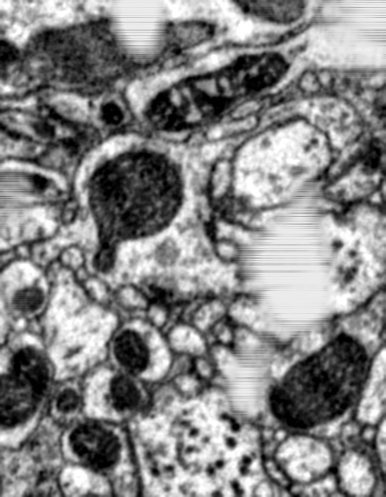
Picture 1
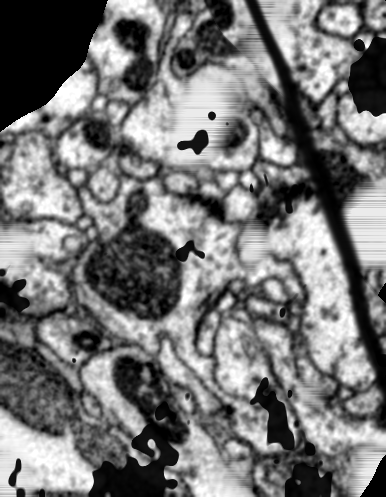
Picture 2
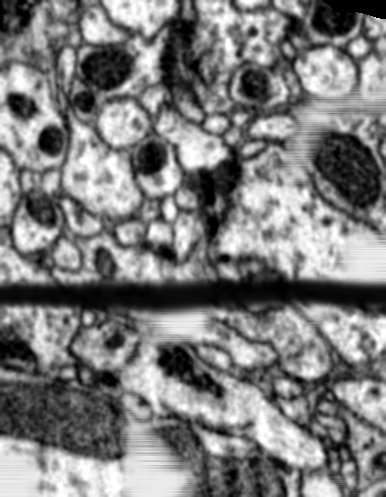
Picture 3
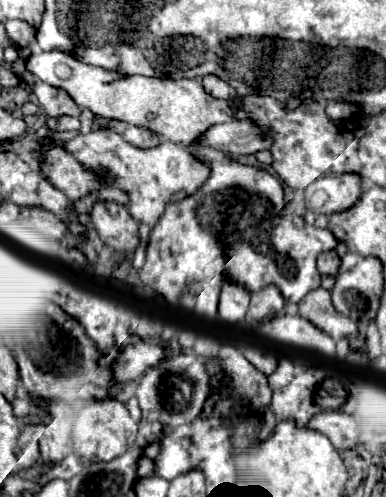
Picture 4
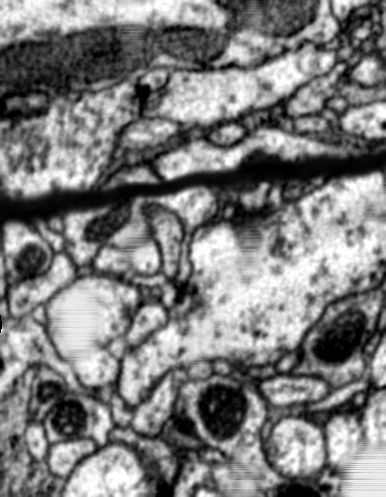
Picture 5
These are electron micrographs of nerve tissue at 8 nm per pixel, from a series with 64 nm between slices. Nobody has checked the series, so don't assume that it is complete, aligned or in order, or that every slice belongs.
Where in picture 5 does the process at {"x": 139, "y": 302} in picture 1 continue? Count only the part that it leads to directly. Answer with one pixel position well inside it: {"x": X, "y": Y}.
{"x": 111, "y": 261}

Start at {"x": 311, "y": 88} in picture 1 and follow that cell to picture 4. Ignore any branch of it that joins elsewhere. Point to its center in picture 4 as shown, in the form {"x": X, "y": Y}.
{"x": 64, "y": 123}

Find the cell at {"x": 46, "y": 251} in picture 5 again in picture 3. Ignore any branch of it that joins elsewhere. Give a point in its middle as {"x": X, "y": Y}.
{"x": 37, "y": 220}

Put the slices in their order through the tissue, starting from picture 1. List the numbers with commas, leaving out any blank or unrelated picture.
1, 2, 3, 4, 5

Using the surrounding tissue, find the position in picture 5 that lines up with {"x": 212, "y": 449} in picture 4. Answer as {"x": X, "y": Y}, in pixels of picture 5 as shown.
{"x": 190, "y": 472}

